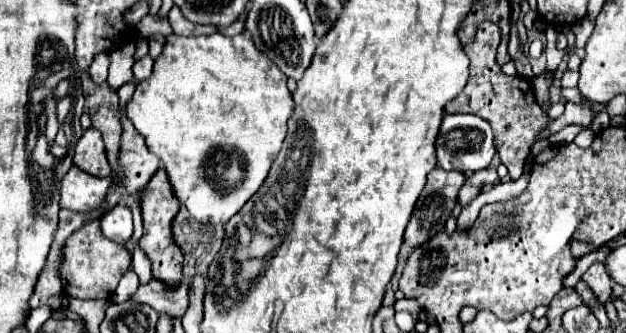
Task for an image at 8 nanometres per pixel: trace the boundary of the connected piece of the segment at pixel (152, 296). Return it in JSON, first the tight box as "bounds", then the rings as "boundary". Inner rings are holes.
{"bounds":[131,279,189,317],"boundary":[[[151,279],[149,283],[139,285],[137,293],[131,295],[131,301],[145,303],[153,307],[157,313],[173,313],[175,317],[181,317],[187,305],[187,291],[189,291],[187,283],[181,283],[175,289],[171,289],[161,281]]]}

